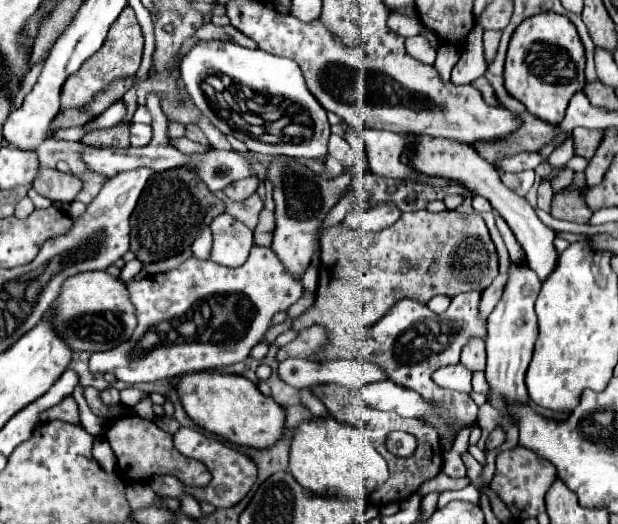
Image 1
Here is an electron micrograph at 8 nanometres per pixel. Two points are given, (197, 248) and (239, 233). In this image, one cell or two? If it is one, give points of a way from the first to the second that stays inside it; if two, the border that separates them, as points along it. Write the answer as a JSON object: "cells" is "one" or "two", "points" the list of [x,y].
{"cells":"two","points":[[209,260],[209,258],[211,257],[213,247],[213,235],[210,228]]}

